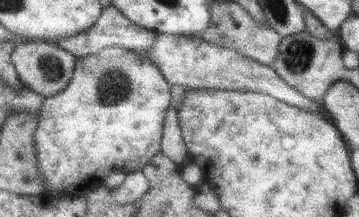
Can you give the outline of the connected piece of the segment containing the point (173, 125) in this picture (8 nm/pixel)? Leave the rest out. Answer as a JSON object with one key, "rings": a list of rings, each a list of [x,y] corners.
{"rings":[[[173,106],[167,110],[164,119],[160,151],[181,167],[184,167],[187,163],[188,153],[178,122],[178,110]]]}

